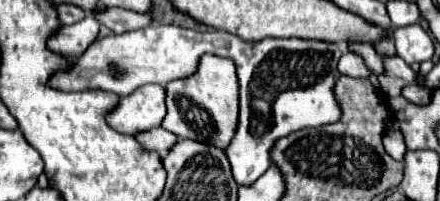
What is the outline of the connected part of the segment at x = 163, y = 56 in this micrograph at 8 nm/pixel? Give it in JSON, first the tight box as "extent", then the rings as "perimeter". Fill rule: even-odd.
{"extent":[55,24,343,184],"perimeter":[[[153,24],[147,30],[95,40],[89,50],[75,60],[71,74],[59,74],[59,78],[55,78],[55,86],[63,86],[63,90],[99,86],[101,90],[129,96],[143,84],[165,86],[175,78],[187,78],[191,72],[195,74],[203,54],[231,58],[237,66],[241,86],[239,126],[231,146],[225,150],[237,184],[251,184],[267,170],[271,164],[269,152],[281,136],[303,128],[335,124],[341,118],[333,86],[339,76],[337,62],[343,52],[339,44],[303,42],[301,38],[265,38],[263,42],[247,42],[221,30],[197,32],[179,26]]]}

